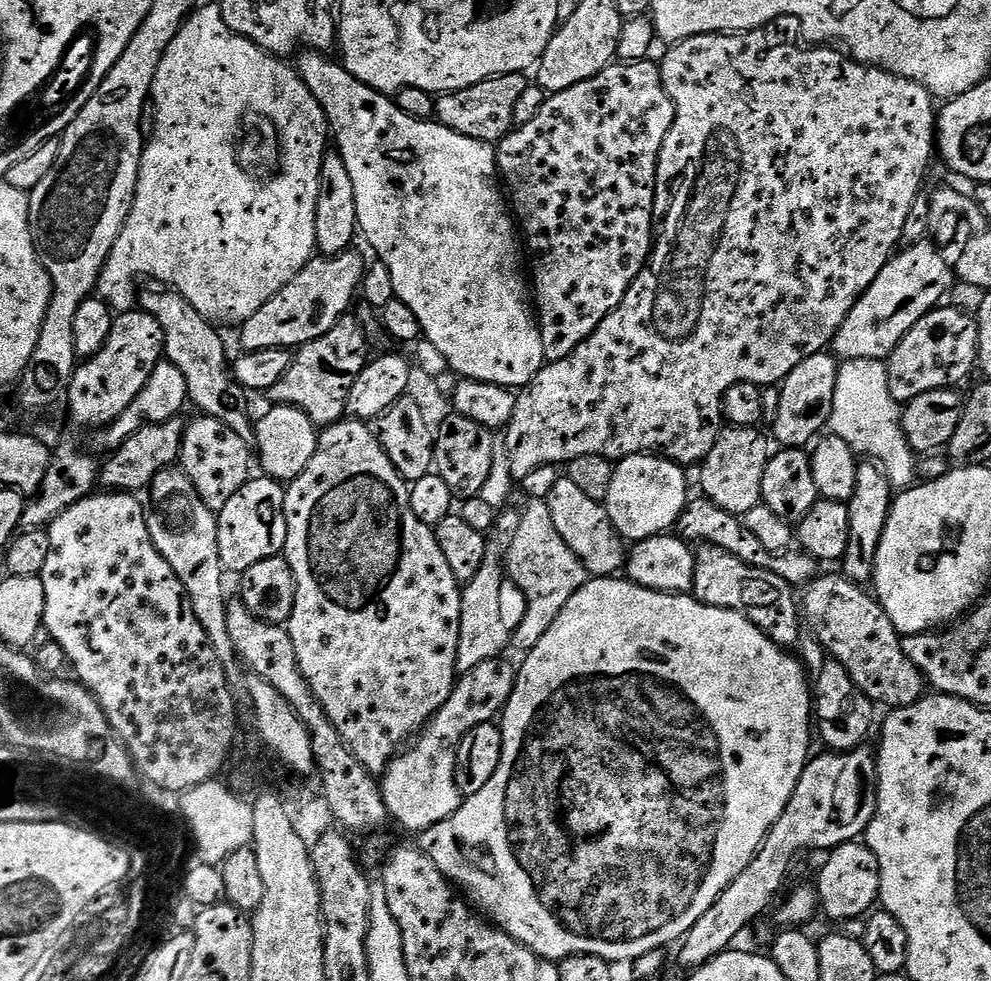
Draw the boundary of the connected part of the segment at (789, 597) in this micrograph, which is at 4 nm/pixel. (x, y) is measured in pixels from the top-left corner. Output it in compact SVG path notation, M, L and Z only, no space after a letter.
M702 544L695 549L695 553L692 592L697 600L710 606L734 610L754 622L754 626L758 626L758 630L765 632L775 644L789 650L795 649L795 644L800 640L802 608L792 585L770 570L746 566L742 558L734 558L734 554L730 554L730 550L722 550L722 546Z

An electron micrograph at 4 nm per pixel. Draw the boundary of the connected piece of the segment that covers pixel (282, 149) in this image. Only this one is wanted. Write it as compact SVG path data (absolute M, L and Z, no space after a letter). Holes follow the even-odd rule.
M212 2L205 8L197 7L195 11L189 15L188 19L178 30L178 34L174 38L174 42L170 42L170 46L164 52L162 62L158 66L158 74L152 83L151 103L156 105L156 129L152 136L147 137L144 145L144 152L140 155L140 173L138 174L138 182L136 183L136 197L132 203L130 214L126 218L126 222L122 226L122 234L118 234L118 242L114 242L114 250L110 250L108 260L104 264L104 269L100 271L100 282L98 285L99 299L103 300L113 313L131 312L138 304L138 287L136 288L136 280L140 280L143 276L149 276L152 280L157 280L157 285L167 286L171 291L182 294L182 298L186 298L186 302L190 302L190 306L194 306L194 310L198 310L198 314L202 314L207 320L215 322L217 325L236 324L243 325L244 321L251 318L254 314L258 314L258 310L262 310L262 306L266 306L266 302L270 302L270 298L274 298L274 294L278 294L278 290L282 290L282 286L286 286L286 282L290 282L290 278L294 278L294 274L298 274L298 270L302 270L302 266L306 266L309 260L313 259L316 252L316 239L314 238L314 210L316 209L316 195L318 194L319 175L314 174L314 156L312 160L312 108L314 112L314 101L310 90L305 86L303 80L300 79L297 69L292 68L281 57L273 56L271 52L265 52L264 49L257 46L254 42L250 42L245 36L239 36L237 32L232 32L230 26L226 26L226 22L220 13L219 3ZM252 144L268 144L269 156L265 160L251 160L248 157L248 151L251 150Z

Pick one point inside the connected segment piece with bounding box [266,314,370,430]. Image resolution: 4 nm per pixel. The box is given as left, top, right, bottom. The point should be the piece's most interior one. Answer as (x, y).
(318, 382)

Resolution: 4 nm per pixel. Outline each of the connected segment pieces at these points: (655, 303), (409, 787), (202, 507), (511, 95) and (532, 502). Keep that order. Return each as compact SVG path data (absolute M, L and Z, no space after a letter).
M757 30L754 32L742 32L739 35L713 34L711 36L686 38L682 42L671 45L667 49L668 53L665 54L664 60L659 61L660 77L664 83L666 94L672 97L672 103L676 105L676 117L670 126L670 134L666 134L666 142L662 142L662 150L656 167L655 210L653 217L657 219L658 235L655 237L650 259L646 267L638 274L638 278L634 278L630 290L626 290L620 305L601 322L598 330L594 330L594 334L590 334L590 338L586 338L581 342L566 358L545 363L539 374L532 379L531 384L527 385L517 395L514 418L510 418L508 427L503 433L503 436L505 435L505 449L503 448L503 451L508 457L508 465L510 466L513 481L521 482L538 467L567 465L568 461L574 458L582 458L582 454L598 454L613 462L625 460L627 456L655 454L663 456L666 460L675 460L681 466L689 466L688 464L699 465L708 457L710 450L714 450L714 442L718 442L720 437L722 425L725 423L724 395L726 390L730 390L730 386L734 386L738 382L750 382L761 386L779 385L788 377L790 370L794 370L794 366L798 366L798 362L806 362L806 358L810 358L810 354L825 351L831 345L833 338L836 337L836 332L842 326L842 322L846 322L850 310L854 310L858 298L872 285L874 278L878 278L880 271L885 268L897 249L901 247L906 222L912 219L912 207L916 205L916 201L921 199L922 196L920 187L923 186L924 175L928 172L928 159L934 156L934 149L938 144L936 134L938 104L932 93L926 90L926 86L922 86L910 78L895 76L893 72L887 72L882 67L862 64L859 60L853 60L839 47L816 46L813 48L808 47L808 49L799 48L796 44L776 44L773 48L768 48L768 40L764 35L763 31Z
M504 659L487 660L482 666L474 666L474 670L463 673L450 698L446 698L446 706L434 713L414 743L408 746L413 748L405 747L383 772L379 786L384 805L389 817L397 820L406 831L413 834L425 832L459 810L462 797L456 781L458 746L474 726L493 723L508 705L518 672L514 664L512 668L511 662Z
M179 466L158 473L152 483L150 495L152 495L152 508L150 504L146 512L150 538L158 554L162 554L166 562L170 562L170 570L178 574L178 582L182 582L190 606L202 630L206 630L214 650L220 657L227 657L232 652L230 630L226 630L229 597L224 596L226 573L218 554L217 513L212 512L210 506L202 502L202 498L198 498L194 482L190 482L184 469Z
M511 72L495 76L489 80L478 82L474 86L466 86L457 92L442 92L436 96L435 119L442 126L454 130L458 134L466 134L466 138L481 140L483 144L495 145L504 139L512 131L516 120L516 107L520 104L520 99L524 96L524 91L528 88L529 77L522 72Z
M529 499L520 521L516 524L516 533L512 536L512 545L506 548L506 576L516 583L518 591L524 595L524 617L520 625L515 625L510 636L510 644L520 654L531 652L538 642L542 642L542 634L554 626L554 618L562 614L566 602L578 594L580 587L588 583L588 571L582 566L578 554L570 550L562 542L562 534L554 527L554 518L550 518L550 510L544 500Z

